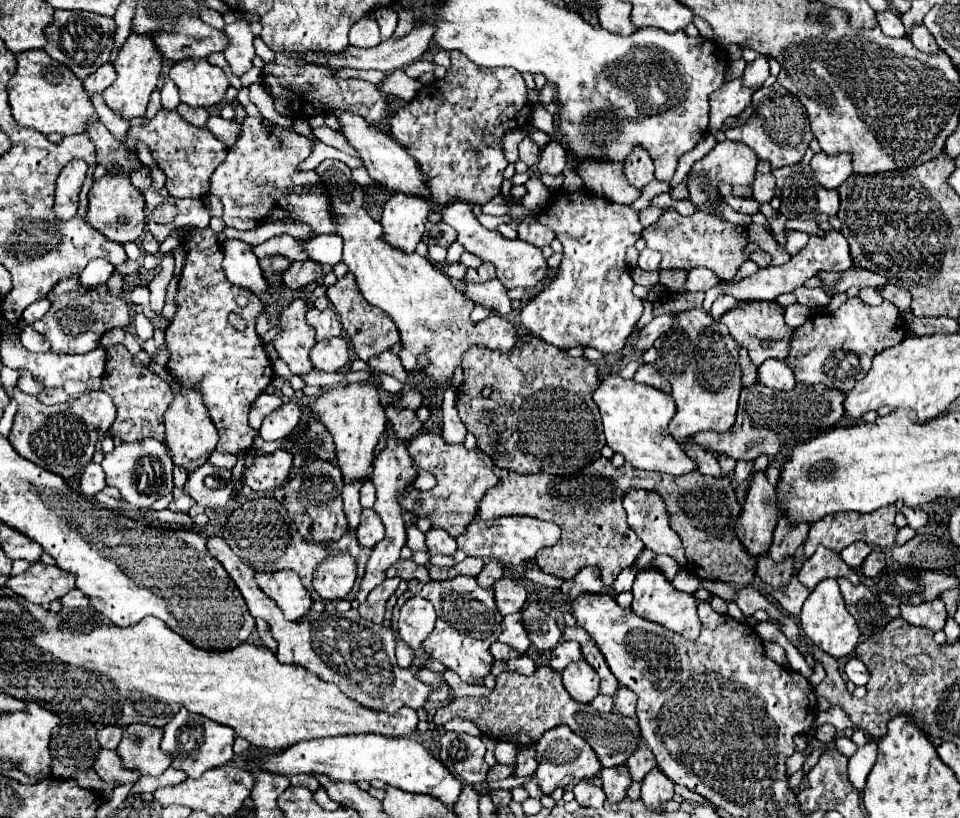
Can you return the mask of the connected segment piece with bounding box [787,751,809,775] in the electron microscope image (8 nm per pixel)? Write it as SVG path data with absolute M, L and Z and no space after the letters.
M797 751L791 759L787 759L787 769L789 769L789 775L791 775L791 773L795 773L795 771L799 771L799 769L803 767L803 763L807 761L807 757L809 757L809 755L805 755L803 751Z

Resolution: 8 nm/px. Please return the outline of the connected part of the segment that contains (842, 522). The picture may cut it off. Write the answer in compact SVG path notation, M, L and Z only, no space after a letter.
M889 505L889 507L879 507L877 511L873 513L853 513L853 511L847 511L847 513L833 513L829 517L823 517L815 523L811 523L811 529L809 529L809 537L803 545L803 551L805 551L805 557L809 559L815 549L819 545L831 549L831 551L843 551L847 545L855 543L855 541L865 541L873 547L891 547L897 539L897 533L899 533L899 527L895 525L895 505Z

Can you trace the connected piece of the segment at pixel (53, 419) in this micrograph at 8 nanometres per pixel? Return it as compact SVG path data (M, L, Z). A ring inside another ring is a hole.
M15 385L11 391L13 399L19 403L13 429L9 435L13 449L21 457L61 477L79 475L83 467L93 459L99 435L109 431L115 419L115 405L109 399L109 395L105 395L103 391L91 391L83 393L77 399L71 399L69 403L47 407L37 397L23 393L19 385Z

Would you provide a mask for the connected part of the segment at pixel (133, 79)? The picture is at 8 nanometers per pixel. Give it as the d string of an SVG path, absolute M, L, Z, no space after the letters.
M131 31L127 41L123 43L123 47L119 49L115 69L117 69L115 83L103 91L105 103L113 111L121 111L123 119L143 117L147 101L149 101L149 95L157 89L159 75L161 75L161 69L163 69L163 59L161 59L161 53L157 51L157 45L153 45L153 35L151 33L135 33L135 31Z

